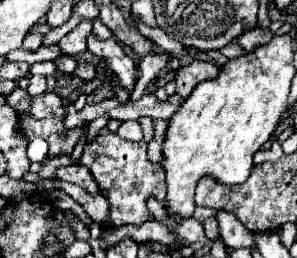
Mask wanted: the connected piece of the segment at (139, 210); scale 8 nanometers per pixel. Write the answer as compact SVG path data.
M100 129L96 139L86 145L80 161L80 165L88 167L94 181L98 183L100 193L110 203L110 215L102 223L104 227L122 227L122 225L142 225L146 221L152 221L152 213L146 207L146 201L150 197L164 201L166 199L166 183L164 183L164 169L160 163L150 163L146 157L146 143L132 143L124 141L116 133L108 129Z

